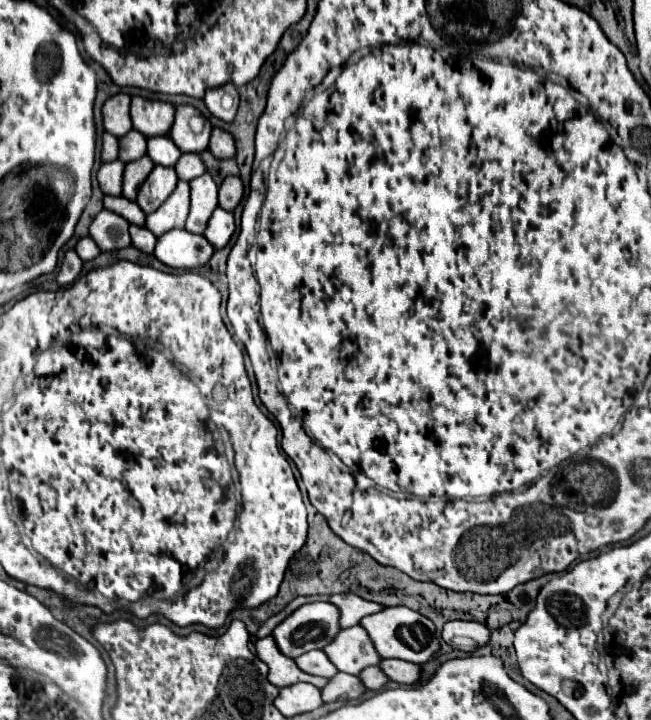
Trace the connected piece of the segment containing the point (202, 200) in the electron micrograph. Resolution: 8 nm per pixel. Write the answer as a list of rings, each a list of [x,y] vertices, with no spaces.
[[[204,173],[190,181],[190,213],[184,229],[190,233],[204,233],[208,217],[218,207],[218,187],[214,179]]]

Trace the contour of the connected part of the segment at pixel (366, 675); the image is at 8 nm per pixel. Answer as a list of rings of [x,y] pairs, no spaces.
[[[366,667],[364,671],[360,671],[360,679],[366,689],[380,689],[384,683],[388,683],[388,677],[380,673],[380,667]]]

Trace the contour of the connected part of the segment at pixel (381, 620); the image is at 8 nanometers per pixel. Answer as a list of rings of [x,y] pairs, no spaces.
[[[386,607],[380,613],[364,617],[358,625],[368,631],[368,637],[372,639],[372,645],[376,647],[376,653],[382,659],[394,657],[412,663],[426,663],[440,647],[440,637],[434,623],[424,615],[410,611],[408,607]]]

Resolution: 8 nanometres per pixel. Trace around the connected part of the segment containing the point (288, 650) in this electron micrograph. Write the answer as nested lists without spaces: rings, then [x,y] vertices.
[[[332,603],[302,605],[272,631],[274,643],[290,659],[312,649],[322,649],[340,631],[338,615]]]

